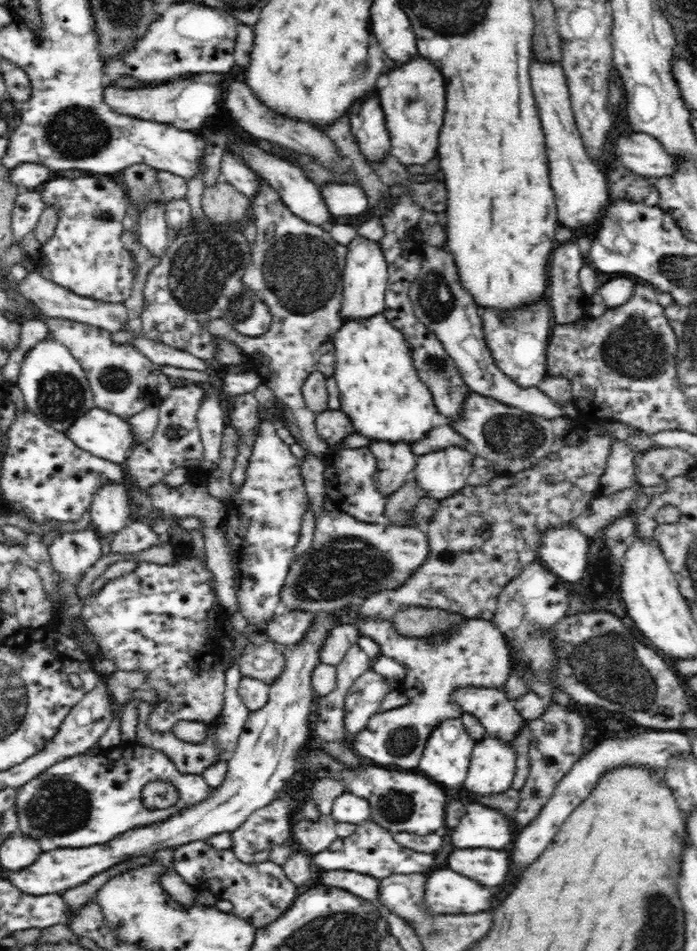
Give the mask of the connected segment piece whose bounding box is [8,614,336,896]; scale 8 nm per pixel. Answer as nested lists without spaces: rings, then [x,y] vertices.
[[[318,614],[300,642],[282,648],[282,656],[285,657],[282,675],[269,685],[266,704],[260,710],[249,712],[235,750],[227,760],[224,782],[218,788],[210,788],[210,795],[205,800],[180,810],[166,820],[132,829],[104,844],[41,852],[30,866],[8,872],[8,881],[26,895],[59,894],[128,859],[150,857],[164,849],[176,849],[195,840],[208,840],[212,835],[237,830],[255,810],[270,804],[284,784],[289,783],[297,772],[298,752],[312,742],[314,690],[311,672],[321,663],[319,648],[335,626],[335,618],[331,614]]]

